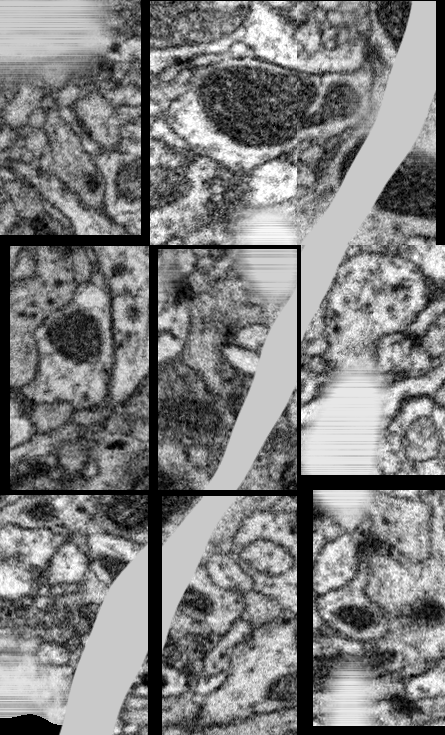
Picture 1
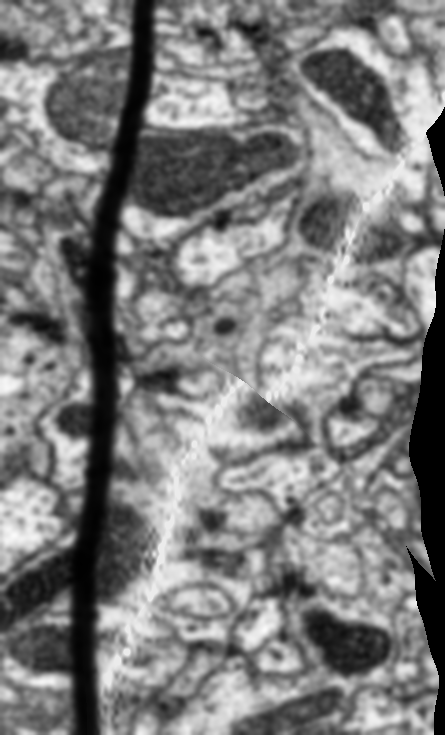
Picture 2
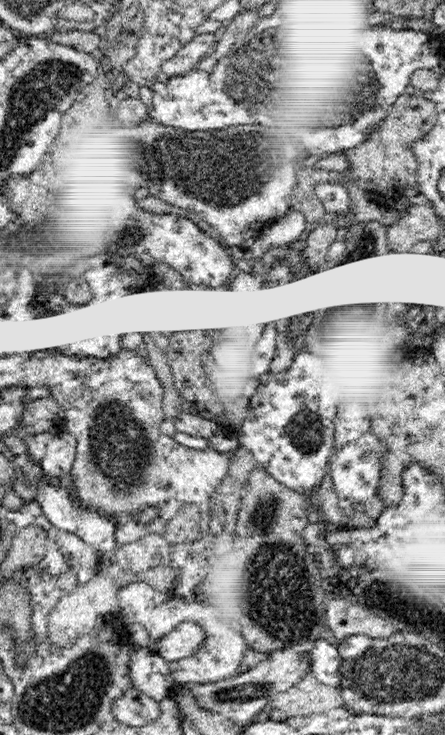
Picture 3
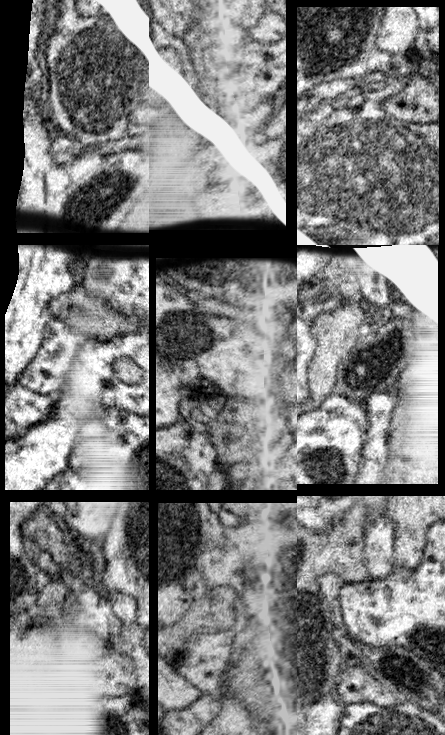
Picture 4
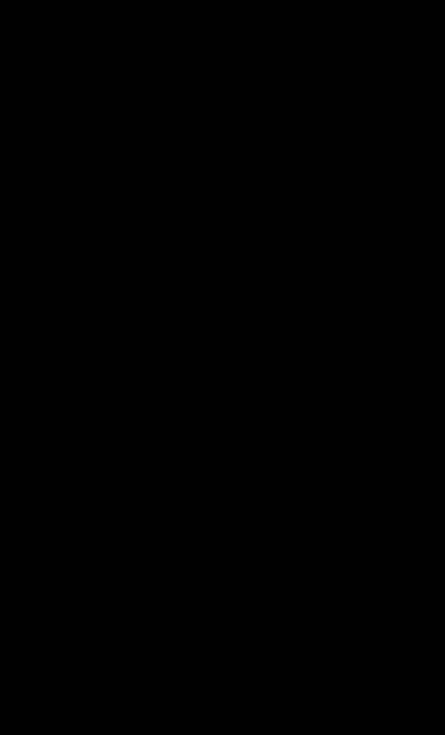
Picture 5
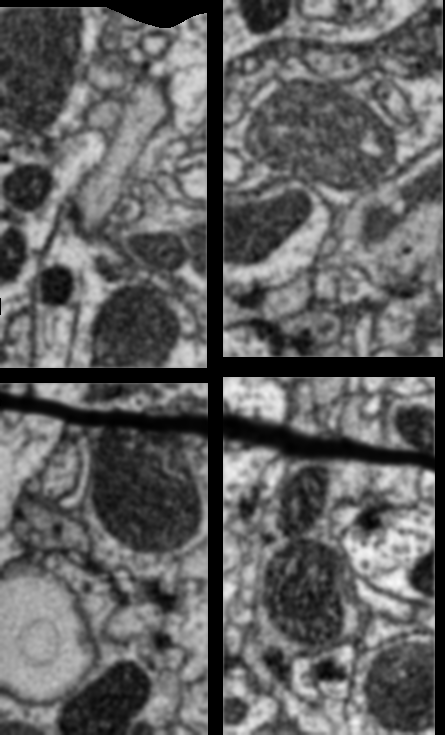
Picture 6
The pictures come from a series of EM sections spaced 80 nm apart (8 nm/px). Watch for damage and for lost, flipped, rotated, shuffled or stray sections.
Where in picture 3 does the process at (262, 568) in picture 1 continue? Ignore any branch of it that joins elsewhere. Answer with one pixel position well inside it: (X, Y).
(187, 639)

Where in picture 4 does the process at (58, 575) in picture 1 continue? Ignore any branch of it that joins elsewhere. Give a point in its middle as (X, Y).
(322, 720)

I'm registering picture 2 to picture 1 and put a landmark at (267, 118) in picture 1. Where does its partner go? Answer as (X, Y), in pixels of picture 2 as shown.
(184, 184)

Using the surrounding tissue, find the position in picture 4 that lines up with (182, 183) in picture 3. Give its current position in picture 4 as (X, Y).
(246, 284)

